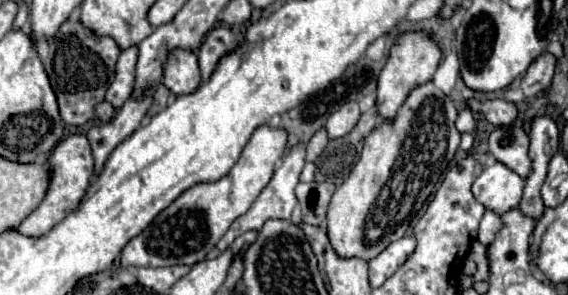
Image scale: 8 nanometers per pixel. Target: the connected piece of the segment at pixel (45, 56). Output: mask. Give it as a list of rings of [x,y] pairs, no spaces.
[[[70,17],[52,39],[42,39],[38,45],[44,69],[58,97],[60,115],[68,125],[84,125],[94,117],[94,107],[104,101],[110,81],[116,77],[116,61],[122,49],[112,37],[94,35],[80,19]]]

